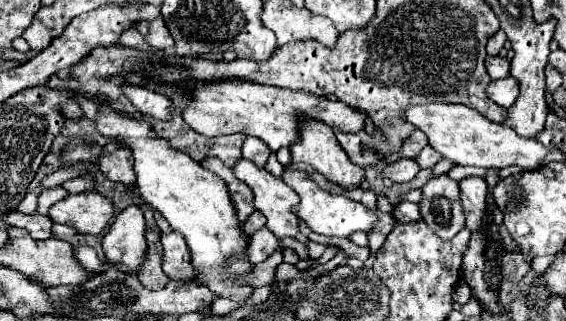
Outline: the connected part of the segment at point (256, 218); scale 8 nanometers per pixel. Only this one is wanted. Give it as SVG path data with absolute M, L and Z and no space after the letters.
M253 211L251 215L249 215L249 219L247 219L247 223L243 225L243 231L247 231L249 235L253 235L257 229L261 229L265 225L265 219L263 219L263 215L259 213L259 211Z

